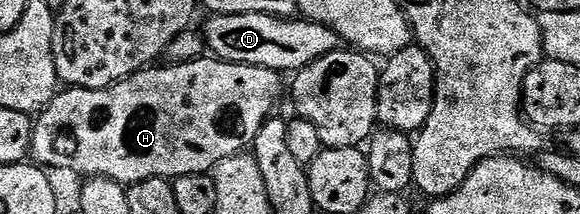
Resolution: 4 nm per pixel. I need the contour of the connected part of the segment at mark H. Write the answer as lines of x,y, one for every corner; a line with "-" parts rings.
203,55
194,61
166,63
163,69
158,68
141,69
140,72
125,77
123,81
117,81
116,84
108,86
107,89
63,88
58,96
52,99
50,106
37,114
34,121
34,135
30,144
30,157
39,166
46,169
68,167
69,170
80,173
83,178
107,177
113,181
119,181
120,184
127,187
153,177
173,179
184,175
192,175
193,173
210,173
224,159
239,156
243,151
249,150
253,146
256,135
260,135
260,127
264,127
264,123
268,118
275,116
277,109
274,108
277,107
278,100
282,97
283,74
276,69
241,65
231,61
219,61
213,55

